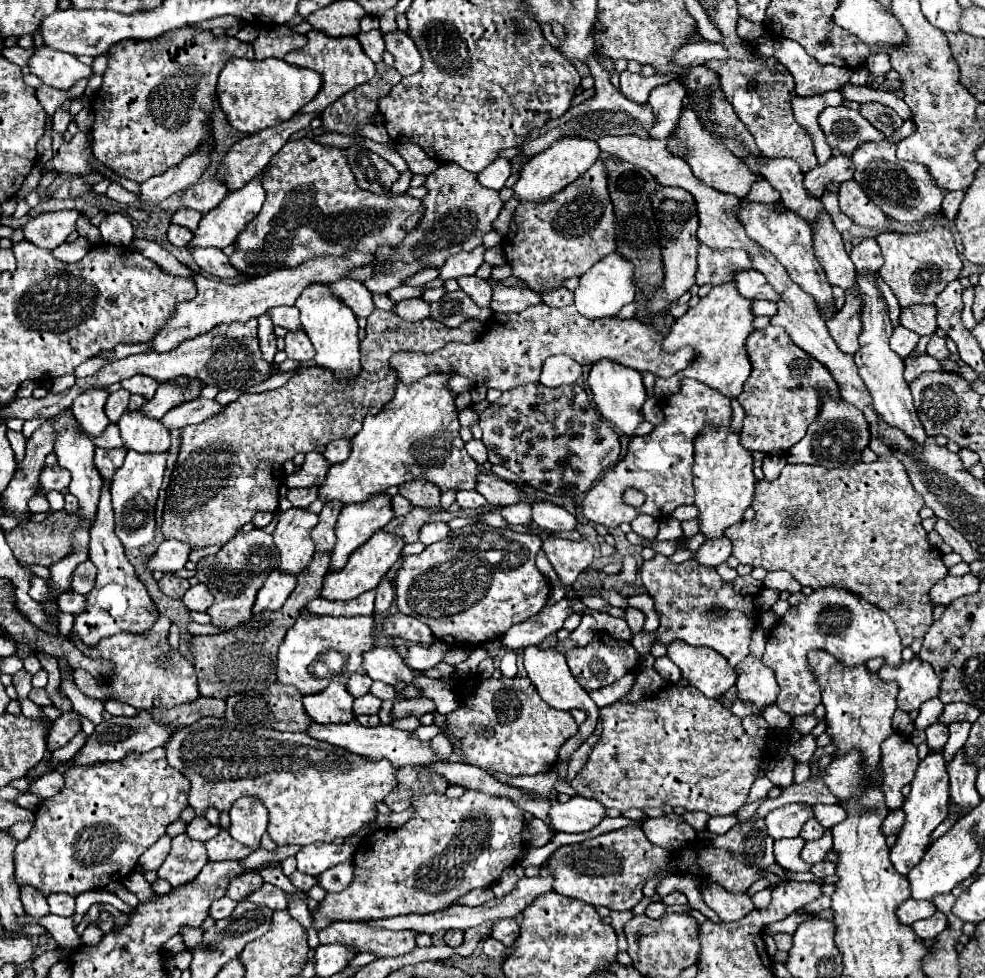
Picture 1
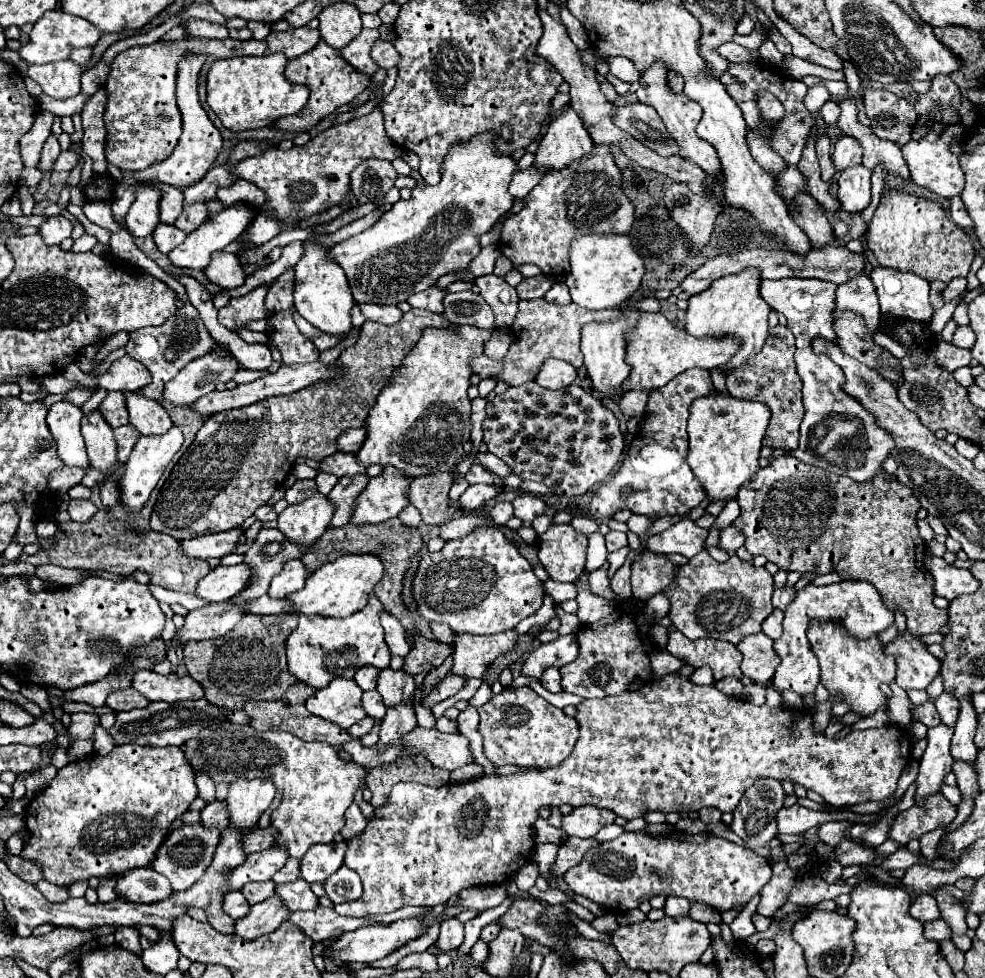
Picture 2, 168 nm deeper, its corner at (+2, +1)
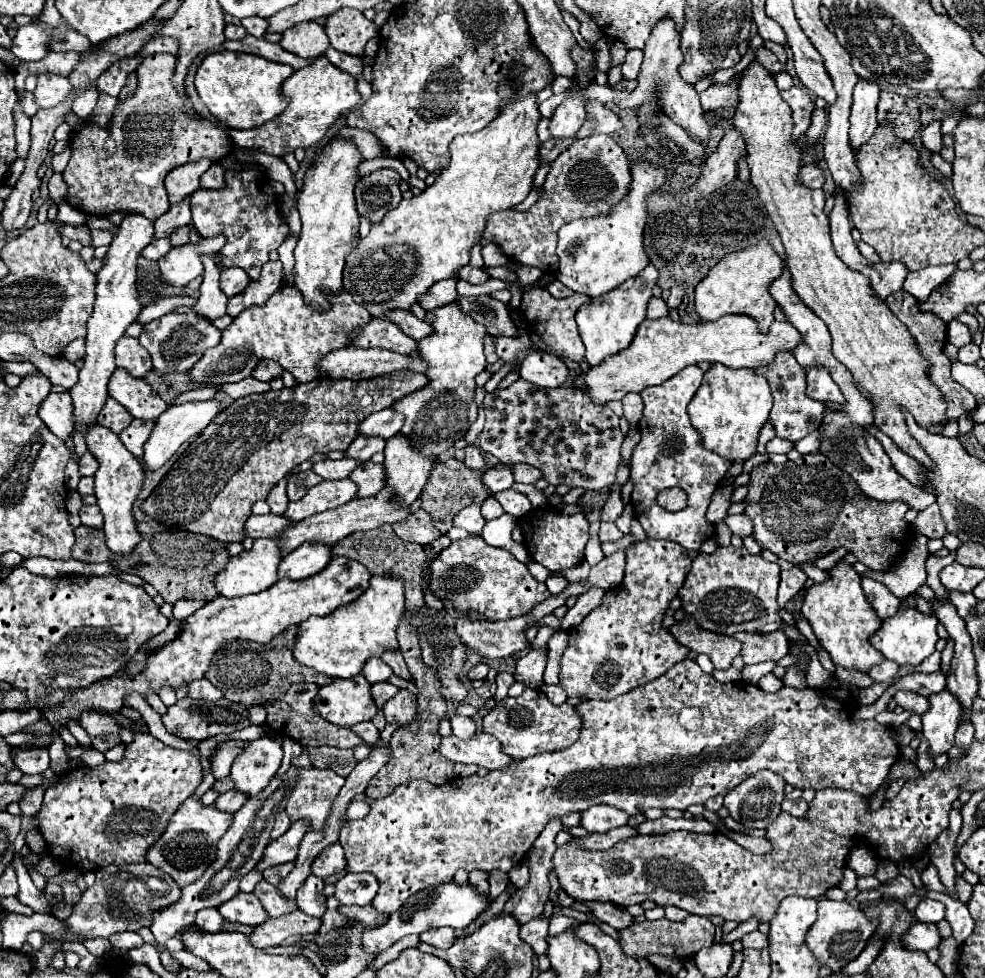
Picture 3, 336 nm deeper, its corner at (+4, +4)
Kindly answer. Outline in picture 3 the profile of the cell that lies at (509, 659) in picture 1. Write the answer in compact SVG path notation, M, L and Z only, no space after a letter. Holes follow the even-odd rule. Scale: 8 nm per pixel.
M500 672L498 676L496 676L496 694L494 694L494 698L496 700L502 700L506 694L508 694L508 688L512 686L512 682L515 682L514 676L510 674L510 672Z

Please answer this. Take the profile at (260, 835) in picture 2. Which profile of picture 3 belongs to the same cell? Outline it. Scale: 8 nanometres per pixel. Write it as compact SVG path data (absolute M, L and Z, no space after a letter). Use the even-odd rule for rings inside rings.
M286 812L278 814L278 816L276 816L276 824L274 824L272 832L270 832L270 840L280 838L280 836L282 836L282 834L284 834L288 828L290 828L290 818L286 816Z

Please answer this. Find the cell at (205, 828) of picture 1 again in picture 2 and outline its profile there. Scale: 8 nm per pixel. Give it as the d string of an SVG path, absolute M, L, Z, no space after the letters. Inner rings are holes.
M212 801L202 809L202 825L216 827L224 831L228 827L228 803L226 801Z

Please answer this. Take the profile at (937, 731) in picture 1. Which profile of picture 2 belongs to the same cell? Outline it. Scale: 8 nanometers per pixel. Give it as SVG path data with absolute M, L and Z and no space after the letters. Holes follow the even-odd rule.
M926 701L922 705L916 705L912 709L912 717L916 721L924 723L926 727L936 727L936 723L940 723L940 715L938 715L938 711L936 711L936 707L934 707L932 701Z

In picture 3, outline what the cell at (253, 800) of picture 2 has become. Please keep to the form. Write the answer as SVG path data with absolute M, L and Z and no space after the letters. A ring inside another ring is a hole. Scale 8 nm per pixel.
M270 738L254 740L244 754L240 754L234 764L230 778L234 782L234 790L256 796L262 792L270 780L276 776L282 762L282 746Z

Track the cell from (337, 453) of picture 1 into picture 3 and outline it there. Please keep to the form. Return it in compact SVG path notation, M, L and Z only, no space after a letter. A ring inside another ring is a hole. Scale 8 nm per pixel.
M392 408L374 412L370 416L366 416L360 424L358 424L358 434L360 436L380 436L384 440L396 436L402 428L402 414L394 412Z

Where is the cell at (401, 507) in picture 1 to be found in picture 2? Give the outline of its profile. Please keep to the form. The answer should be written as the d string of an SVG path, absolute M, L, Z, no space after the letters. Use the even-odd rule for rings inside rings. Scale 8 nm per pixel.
M408 505L408 507L398 515L398 519L400 519L406 527L420 527L420 525L422 525L420 511L418 511L414 505Z

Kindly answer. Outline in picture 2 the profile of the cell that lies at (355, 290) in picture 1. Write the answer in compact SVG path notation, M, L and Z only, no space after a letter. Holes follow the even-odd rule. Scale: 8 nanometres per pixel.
M360 305L360 309L368 321L378 321L384 325L394 325L402 319L402 311L394 305Z

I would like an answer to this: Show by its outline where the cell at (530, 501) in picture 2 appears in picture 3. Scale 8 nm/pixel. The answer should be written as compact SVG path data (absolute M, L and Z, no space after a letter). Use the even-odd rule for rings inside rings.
M502 490L502 492L494 494L494 498L502 504L504 512L514 516L514 518L522 518L532 510L528 496L520 494L520 492L514 492L514 490Z

